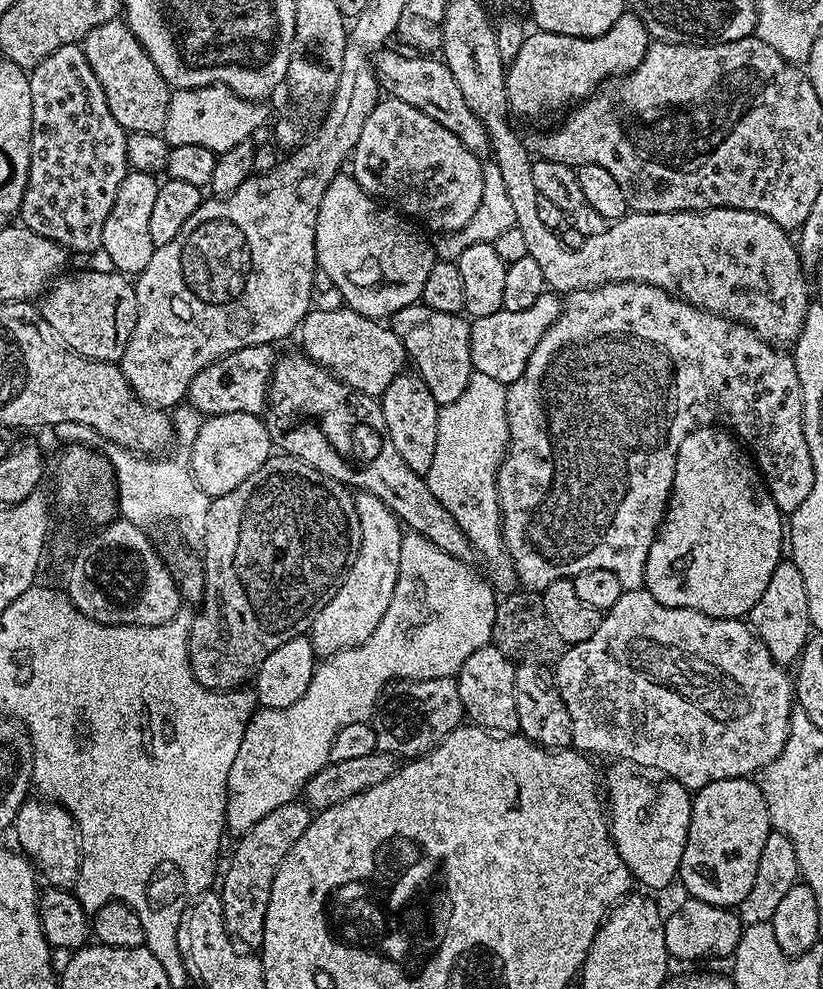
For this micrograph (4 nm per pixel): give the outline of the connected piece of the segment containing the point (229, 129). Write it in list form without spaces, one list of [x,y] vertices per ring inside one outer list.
[[[215,84],[205,88],[178,88],[168,97],[166,122],[162,135],[167,144],[173,148],[183,144],[206,146],[206,150],[221,154],[229,152],[238,142],[257,135],[256,131],[264,124],[268,112],[263,103],[244,100],[226,86]]]

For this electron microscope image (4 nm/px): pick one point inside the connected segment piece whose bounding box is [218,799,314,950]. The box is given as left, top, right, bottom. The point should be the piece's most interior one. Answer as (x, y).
(245, 892)

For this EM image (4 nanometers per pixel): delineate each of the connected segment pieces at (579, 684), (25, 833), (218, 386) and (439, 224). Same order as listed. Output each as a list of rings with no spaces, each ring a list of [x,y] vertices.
[[[644,588],[625,590],[622,598],[618,598],[618,602],[614,602],[614,606],[601,615],[598,630],[594,630],[586,642],[565,647],[560,660],[554,664],[554,679],[558,694],[562,694],[562,702],[566,702],[566,710],[570,710],[571,747],[575,751],[593,757],[609,756],[612,760],[629,760],[640,768],[653,768],[661,772],[661,777],[677,780],[689,790],[699,790],[702,786],[710,786],[710,782],[726,778],[748,778],[774,762],[774,758],[782,754],[782,746],[786,746],[790,714],[794,707],[794,680],[789,669],[777,662],[743,619],[727,620],[689,608],[671,608],[658,602],[658,598],[654,598]]]
[[[43,798],[25,799],[11,831],[16,832],[19,851],[32,861],[32,867],[43,879],[44,876],[48,879],[47,883],[51,887],[75,889],[82,855],[80,831],[74,817],[61,804]]]
[[[270,344],[243,348],[206,366],[188,383],[187,403],[205,417],[235,412],[263,413],[270,400],[272,369],[278,359],[277,353],[272,351],[274,348]]]
[[[391,98],[381,99],[374,106],[370,118],[366,118],[366,126],[362,126],[362,134],[358,134],[356,149],[350,157],[350,174],[362,190],[381,202],[395,206],[405,217],[419,222],[429,233],[435,234],[462,230],[462,226],[474,218],[474,210],[478,210],[478,202],[482,202],[483,169],[481,157],[466,150],[466,146],[462,146],[462,142],[458,142],[446,126],[438,126],[438,122],[434,122],[434,118],[426,118],[422,110]]]

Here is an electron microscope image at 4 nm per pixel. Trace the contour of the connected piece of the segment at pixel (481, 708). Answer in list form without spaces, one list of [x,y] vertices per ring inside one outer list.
[[[493,643],[486,645],[482,650],[474,650],[474,654],[466,658],[466,662],[458,665],[454,676],[458,694],[462,698],[465,717],[475,727],[486,728],[493,734],[519,733],[516,670],[517,665]]]

